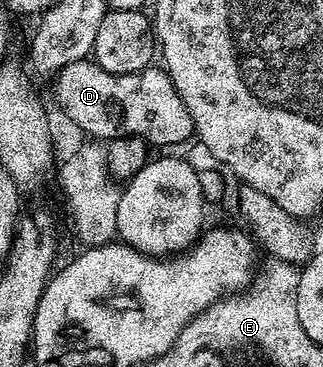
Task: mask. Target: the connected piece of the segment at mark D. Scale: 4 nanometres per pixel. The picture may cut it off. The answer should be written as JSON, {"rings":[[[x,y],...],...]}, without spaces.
{"rings":[[[93,59],[68,63],[53,78],[54,97],[62,108],[62,113],[78,129],[87,133],[87,138],[113,139],[115,137],[141,137],[143,141],[154,145],[182,145],[189,137],[195,136],[194,120],[184,107],[184,99],[176,91],[169,73],[162,67],[141,69],[139,73],[109,73],[98,66]]]}

